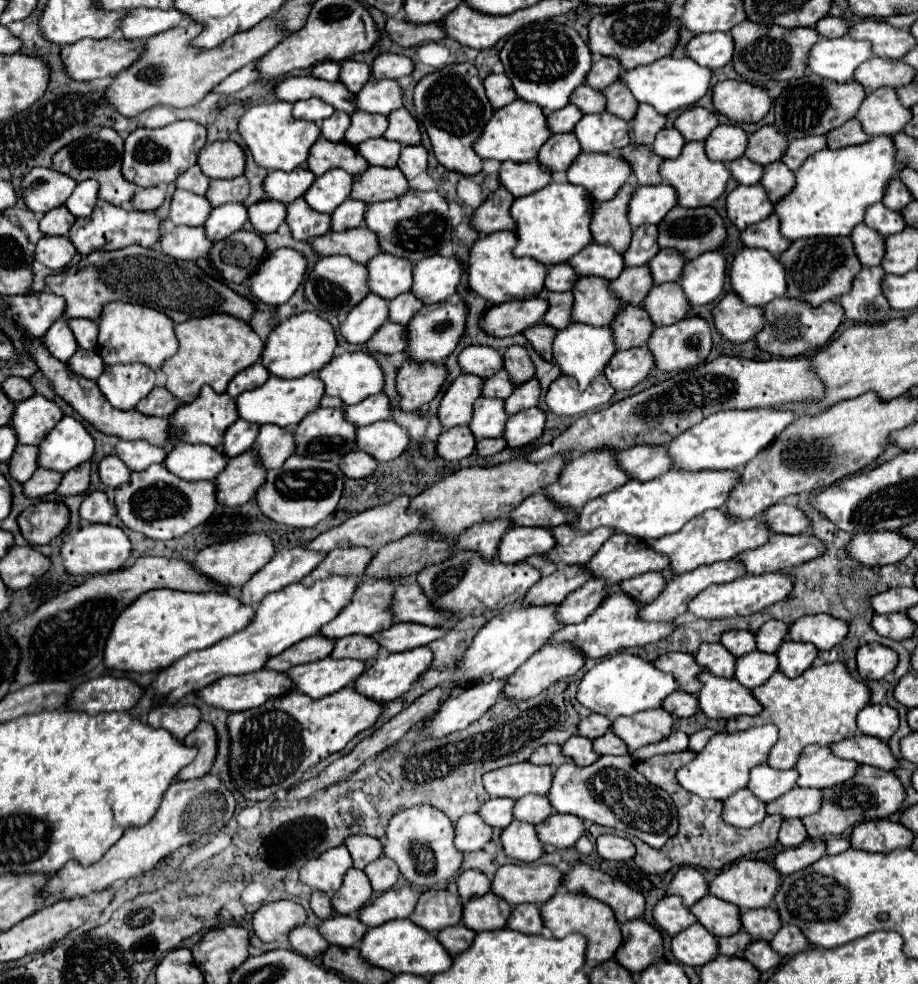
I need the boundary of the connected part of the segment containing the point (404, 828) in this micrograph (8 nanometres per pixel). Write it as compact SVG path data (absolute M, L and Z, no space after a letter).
M412 806L402 812L398 812L388 828L386 836L382 838L382 852L384 856L392 858L400 874L412 882L414 886L442 886L448 878L452 878L462 864L462 854L454 846L454 826L448 820L448 816L432 806Z

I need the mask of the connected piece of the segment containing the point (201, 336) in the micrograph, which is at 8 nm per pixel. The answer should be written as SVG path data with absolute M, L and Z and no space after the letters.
M210 314L204 318L192 318L176 324L176 338L180 342L178 352L162 364L166 374L166 388L180 400L190 402L198 396L204 384L210 384L216 392L224 392L228 382L248 366L260 360L264 342L250 330L250 326L230 314Z

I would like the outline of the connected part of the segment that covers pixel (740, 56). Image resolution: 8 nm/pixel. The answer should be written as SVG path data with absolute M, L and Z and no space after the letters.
M744 20L742 24L734 26L730 34L734 38L732 66L736 74L750 84L762 84L768 80L794 80L804 76L806 56L810 48L818 42L818 34L812 28L786 30L782 26L754 24L750 20Z

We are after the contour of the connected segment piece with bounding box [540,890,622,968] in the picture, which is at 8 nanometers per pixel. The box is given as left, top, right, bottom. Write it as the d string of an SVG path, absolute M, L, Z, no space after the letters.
M558 890L546 904L540 906L540 916L544 926L552 932L554 938L564 938L568 934L582 934L588 940L588 948L586 948L586 966L594 968L606 960L610 960L616 952L616 948L622 942L622 934L620 934L620 926L614 920L614 912L598 902L598 900L590 900L588 896L574 896L570 892Z

